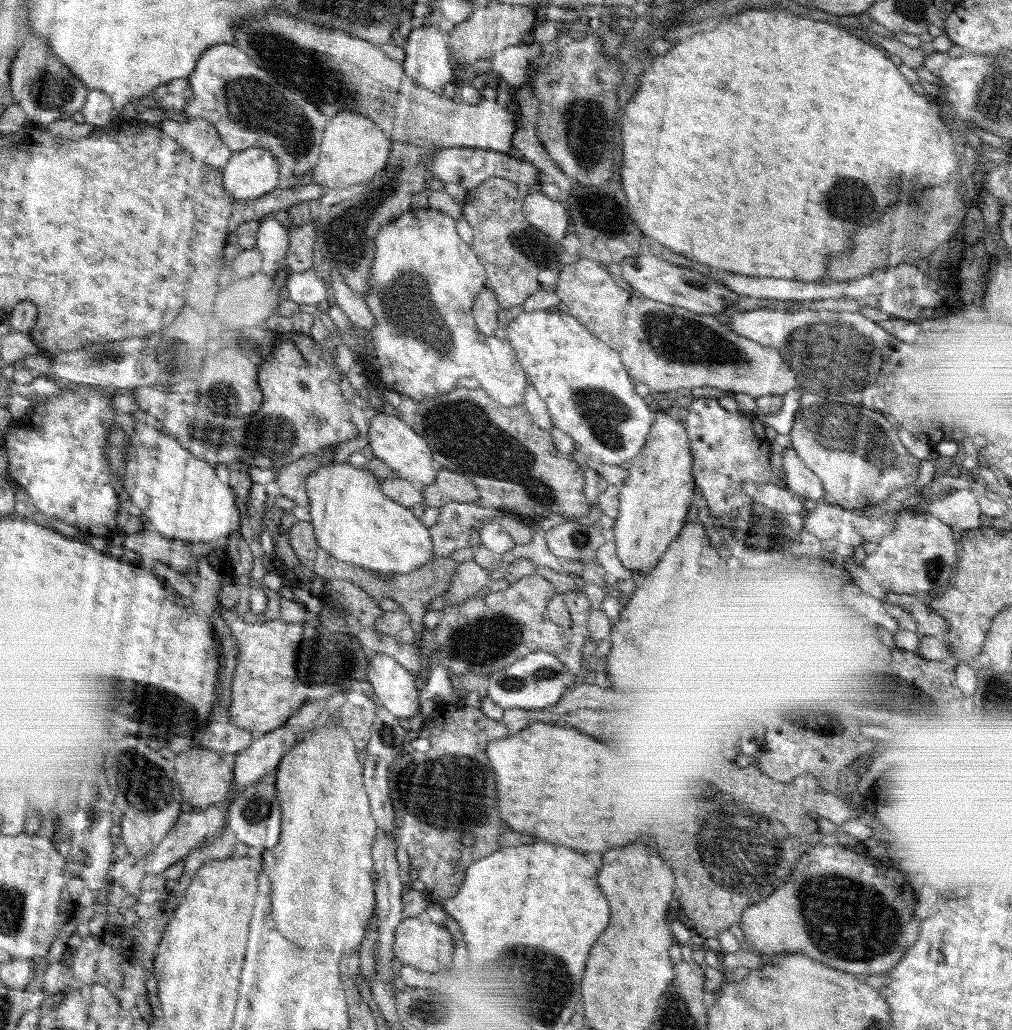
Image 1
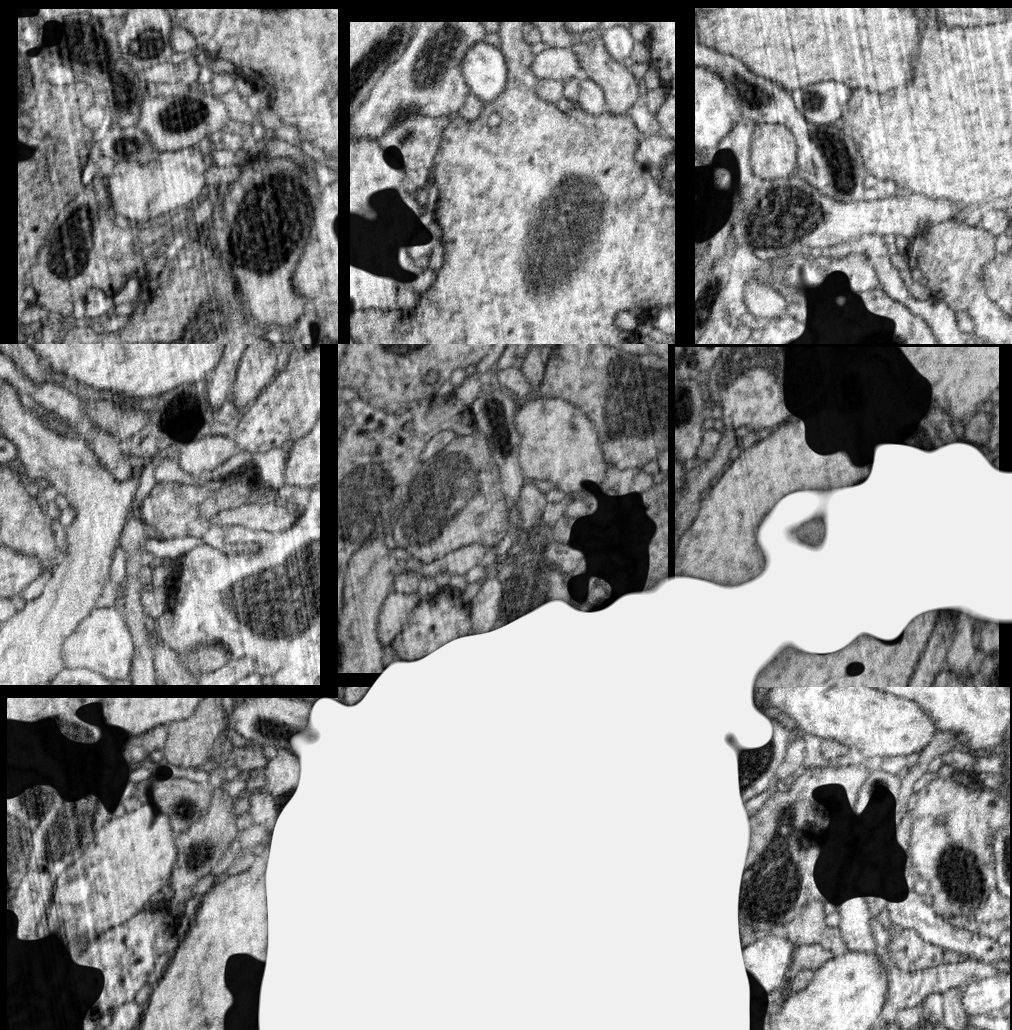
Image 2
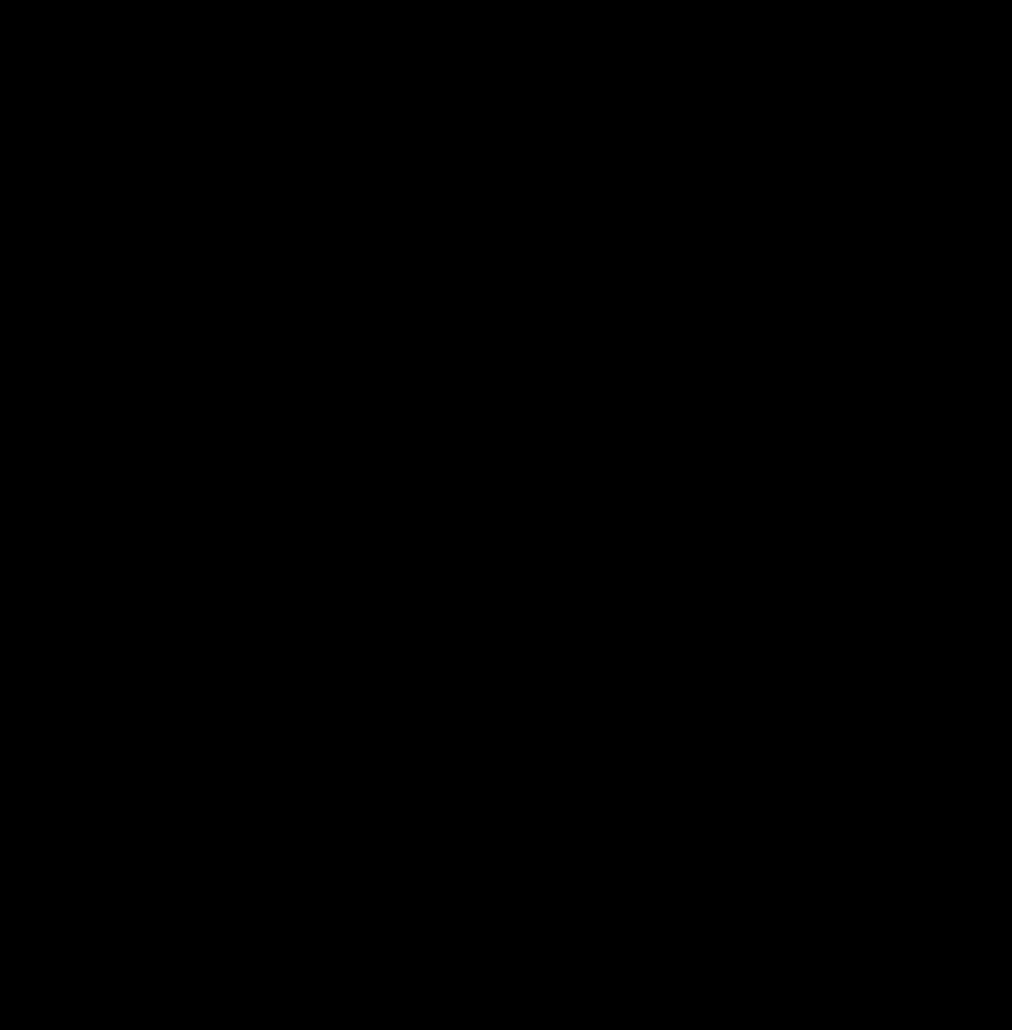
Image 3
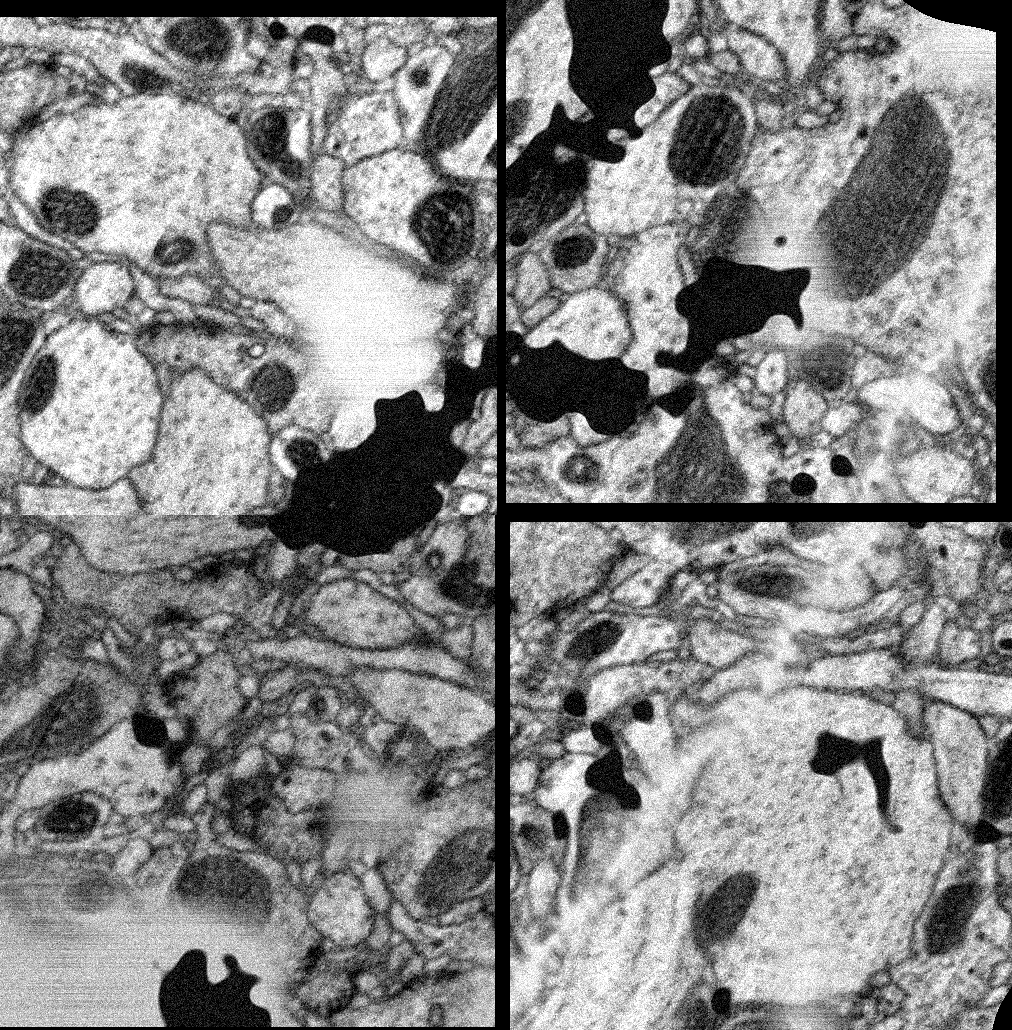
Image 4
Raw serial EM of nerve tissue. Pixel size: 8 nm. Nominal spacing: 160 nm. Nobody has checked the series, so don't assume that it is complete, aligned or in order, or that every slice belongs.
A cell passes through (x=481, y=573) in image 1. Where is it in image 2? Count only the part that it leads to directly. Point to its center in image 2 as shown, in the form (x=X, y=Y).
(x=908, y=910)

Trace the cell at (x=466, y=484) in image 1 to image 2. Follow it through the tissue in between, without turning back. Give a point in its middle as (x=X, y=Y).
(x=806, y=929)

